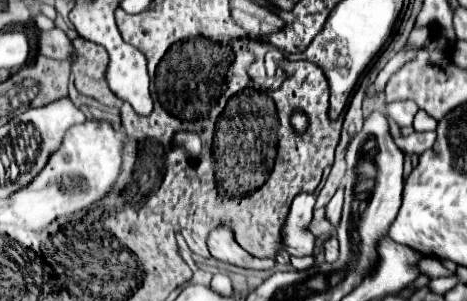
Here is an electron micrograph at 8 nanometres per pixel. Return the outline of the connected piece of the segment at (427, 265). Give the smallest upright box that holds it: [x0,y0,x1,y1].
[419,256,451,278]

